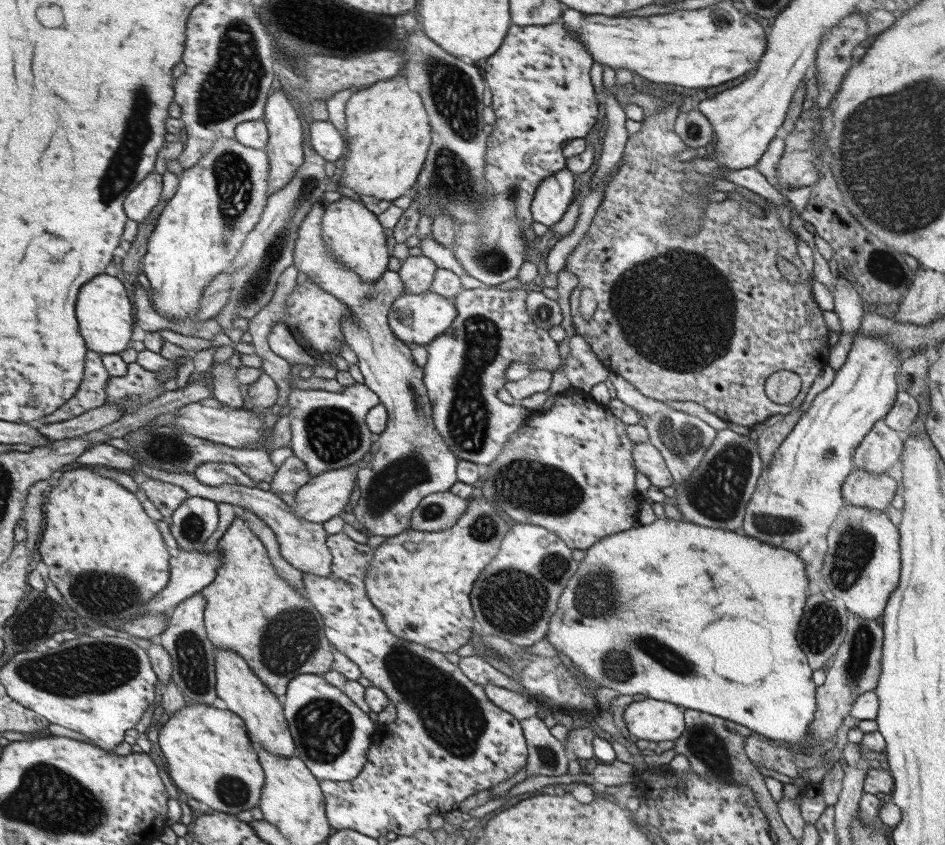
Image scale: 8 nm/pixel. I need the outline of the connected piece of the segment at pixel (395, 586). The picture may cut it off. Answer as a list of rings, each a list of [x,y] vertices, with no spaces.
[[[474,495],[468,501],[468,510],[453,527],[440,532],[410,528],[400,535],[387,537],[384,543],[374,548],[374,558],[370,561],[369,572],[365,576],[368,595],[384,614],[390,632],[408,643],[420,644],[438,652],[457,653],[470,640],[474,622],[470,592],[474,580],[486,568],[486,564],[490,564],[498,550],[501,550],[502,539],[515,521],[508,518],[497,504],[483,496]]]

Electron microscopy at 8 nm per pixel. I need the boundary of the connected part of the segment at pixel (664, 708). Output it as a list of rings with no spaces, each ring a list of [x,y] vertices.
[[[646,698],[633,701],[623,712],[630,734],[640,740],[676,740],[686,730],[684,712],[680,706],[662,700]]]

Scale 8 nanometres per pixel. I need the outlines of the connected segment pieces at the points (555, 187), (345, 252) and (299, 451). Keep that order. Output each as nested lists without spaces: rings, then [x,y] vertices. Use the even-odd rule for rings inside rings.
[[[568,169],[550,176],[537,188],[532,203],[533,220],[547,227],[556,224],[571,206],[574,174]]]
[[[346,197],[340,202],[327,204],[325,239],[335,256],[354,272],[358,272],[358,276],[366,284],[376,283],[388,270],[388,258],[391,256],[386,248],[384,226],[380,217],[366,208],[360,200]]]
[[[356,382],[342,392],[322,389],[294,389],[289,398],[293,419],[294,438],[292,442],[296,456],[311,470],[313,478],[328,471],[352,466],[372,450],[375,436],[366,424],[366,416],[381,403],[380,397],[369,385]]]

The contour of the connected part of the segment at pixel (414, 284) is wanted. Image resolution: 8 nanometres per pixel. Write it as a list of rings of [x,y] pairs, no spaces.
[[[409,256],[402,262],[398,274],[405,282],[406,292],[426,292],[431,288],[436,273],[436,263],[427,256]]]

